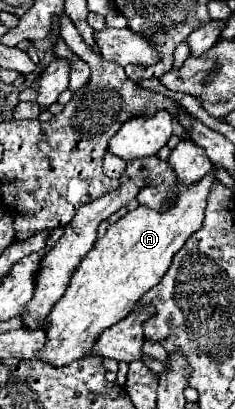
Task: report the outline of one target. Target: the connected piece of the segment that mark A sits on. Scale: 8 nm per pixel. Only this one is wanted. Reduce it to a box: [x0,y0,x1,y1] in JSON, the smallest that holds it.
[39,171,217,365]

